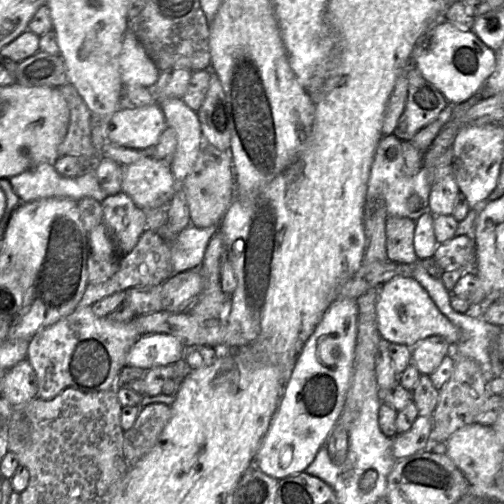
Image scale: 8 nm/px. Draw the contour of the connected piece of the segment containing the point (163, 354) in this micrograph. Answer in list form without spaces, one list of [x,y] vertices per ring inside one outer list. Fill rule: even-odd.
[[[151,333],[140,336],[131,346],[126,366],[150,370],[167,366],[185,359],[185,345],[176,336],[168,333]]]

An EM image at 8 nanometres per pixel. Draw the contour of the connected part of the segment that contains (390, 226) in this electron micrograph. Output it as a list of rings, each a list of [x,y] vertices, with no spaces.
[[[390,216],[386,222],[388,260],[397,264],[414,265],[418,257],[414,249],[416,221],[407,217]]]

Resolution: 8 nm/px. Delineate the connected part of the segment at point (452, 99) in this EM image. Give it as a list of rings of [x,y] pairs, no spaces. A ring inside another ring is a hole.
[[[443,21],[418,37],[410,53],[410,62],[442,93],[448,104],[460,104],[474,96],[493,72],[495,52],[471,30]]]

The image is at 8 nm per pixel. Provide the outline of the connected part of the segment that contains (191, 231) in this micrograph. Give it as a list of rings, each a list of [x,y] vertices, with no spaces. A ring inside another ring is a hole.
[[[190,223],[174,238],[172,243],[168,243],[173,275],[200,268],[207,246],[217,233],[218,227],[219,225],[212,225],[200,228]]]

